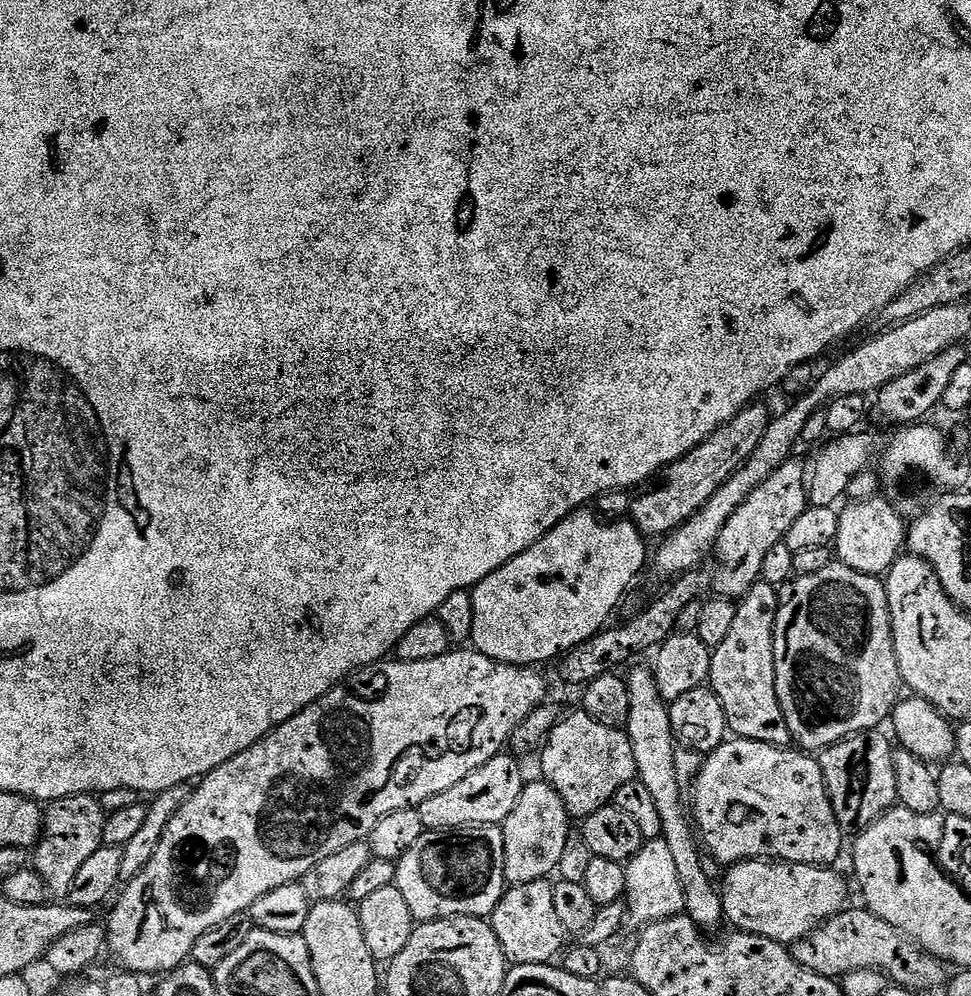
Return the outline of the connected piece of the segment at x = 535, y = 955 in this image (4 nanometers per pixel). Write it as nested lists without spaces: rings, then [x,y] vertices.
[[[534,882],[513,884],[507,889],[509,892],[497,902],[496,908],[494,904],[491,909],[490,923],[492,925],[492,934],[497,939],[500,949],[504,951],[505,961],[509,965],[546,964],[553,959],[551,956],[556,951],[558,951],[557,953],[561,951],[560,939],[562,939],[562,933],[557,925],[556,916],[552,913],[551,891],[546,888],[540,890],[540,888],[541,885]]]

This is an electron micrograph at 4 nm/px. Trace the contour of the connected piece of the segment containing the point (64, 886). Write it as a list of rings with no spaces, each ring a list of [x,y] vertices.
[[[95,795],[67,796],[61,800],[53,800],[43,809],[42,831],[35,845],[36,872],[44,879],[45,889],[49,893],[67,893],[74,882],[78,870],[82,870],[82,862],[90,858],[99,848],[105,847],[104,825],[106,813]]]

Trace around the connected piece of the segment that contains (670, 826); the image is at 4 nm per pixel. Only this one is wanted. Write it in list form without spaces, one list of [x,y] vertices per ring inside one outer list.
[[[651,667],[636,668],[632,673],[627,673],[626,683],[628,685],[626,731],[630,746],[634,750],[638,783],[650,792],[650,798],[658,810],[660,836],[664,838],[667,848],[671,851],[685,894],[685,915],[702,930],[709,930],[708,928],[723,923],[723,901],[719,893],[711,892],[712,880],[704,873],[704,866],[700,863],[702,852],[698,847],[697,833],[686,811],[686,796],[685,793],[684,796],[680,793],[680,772],[676,769],[678,745],[672,735],[669,705],[658,694],[656,678]]]

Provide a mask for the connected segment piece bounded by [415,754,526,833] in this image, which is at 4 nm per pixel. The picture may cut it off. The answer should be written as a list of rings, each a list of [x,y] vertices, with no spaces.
[[[509,754],[495,756],[478,770],[474,770],[462,782],[454,782],[450,790],[442,790],[442,794],[434,794],[434,798],[426,798],[415,809],[418,823],[426,832],[444,832],[445,830],[468,830],[471,824],[496,824],[503,822],[512,811],[526,785],[524,772],[520,764]]]

